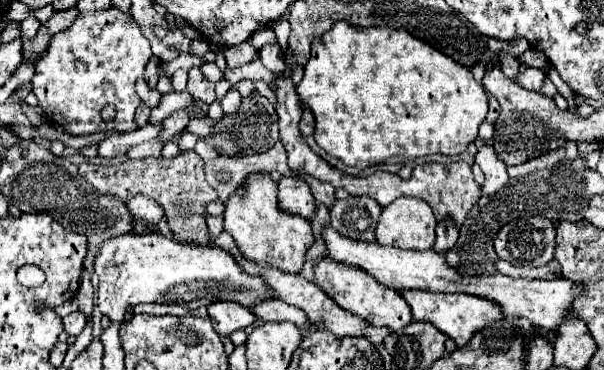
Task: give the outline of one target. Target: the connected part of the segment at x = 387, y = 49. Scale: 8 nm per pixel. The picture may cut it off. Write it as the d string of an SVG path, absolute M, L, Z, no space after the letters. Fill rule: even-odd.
M339 21L335 23L325 35L317 37L311 45L311 57L305 63L305 73L301 83L297 85L297 95L303 103L309 105L309 109L313 111L315 117L315 131L313 137L317 141L317 145L321 149L325 149L329 155L341 159L345 165L357 167L357 169L367 169L371 165L379 165L379 163L405 163L409 159L417 159L423 155L431 155L431 153L443 153L443 155L459 155L467 149L469 143L473 143L477 139L477 129L479 123L487 117L487 95L481 83L477 83L471 75L471 69L459 65L457 61L451 61L447 55L439 53L435 47L423 43L421 39L415 39L413 35L409 35L407 31L395 31L391 27L355 27L349 25L347 21Z

